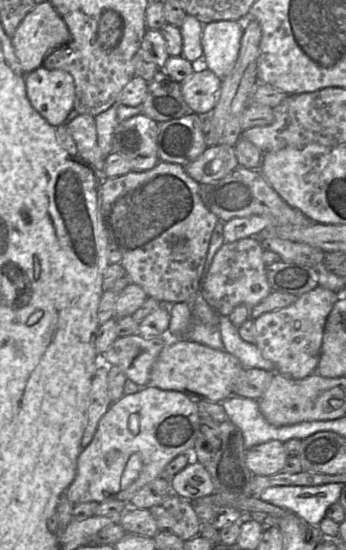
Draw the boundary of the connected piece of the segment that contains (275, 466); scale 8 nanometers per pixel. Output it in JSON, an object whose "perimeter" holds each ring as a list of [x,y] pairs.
{"perimeter":[[[271,440],[245,450],[245,465],[252,475],[270,476],[283,470],[288,457],[284,443]]]}

